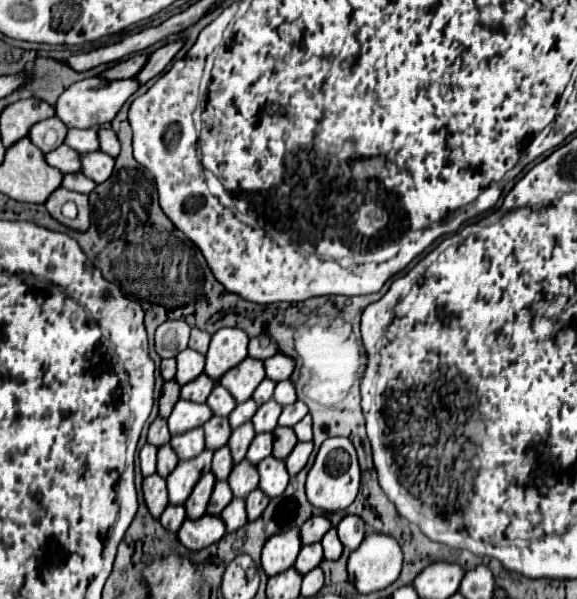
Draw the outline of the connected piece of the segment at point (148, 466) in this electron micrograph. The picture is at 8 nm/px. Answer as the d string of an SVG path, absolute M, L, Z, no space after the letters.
M145 444L139 452L139 464L141 464L141 472L143 476L151 476L155 474L155 454L157 454L157 446Z

